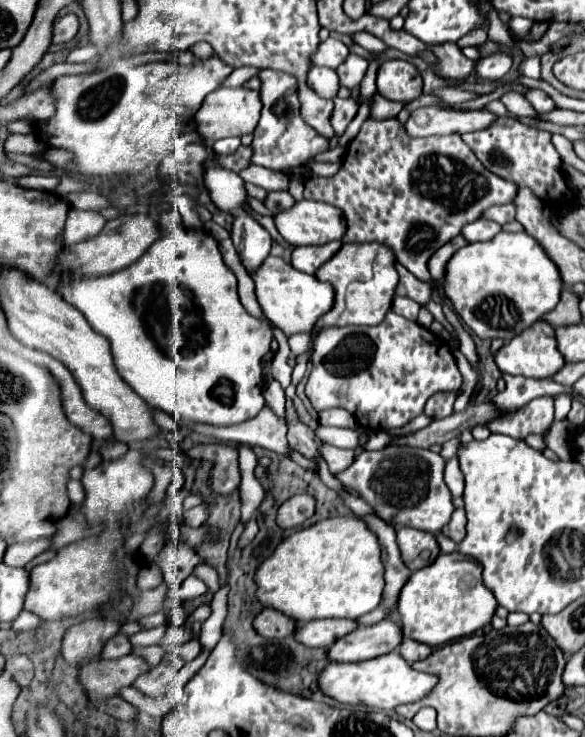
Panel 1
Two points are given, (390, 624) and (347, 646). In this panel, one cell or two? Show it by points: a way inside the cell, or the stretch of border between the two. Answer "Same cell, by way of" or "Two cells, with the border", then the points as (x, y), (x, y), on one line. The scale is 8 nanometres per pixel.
Same cell, by way of (349, 648)

